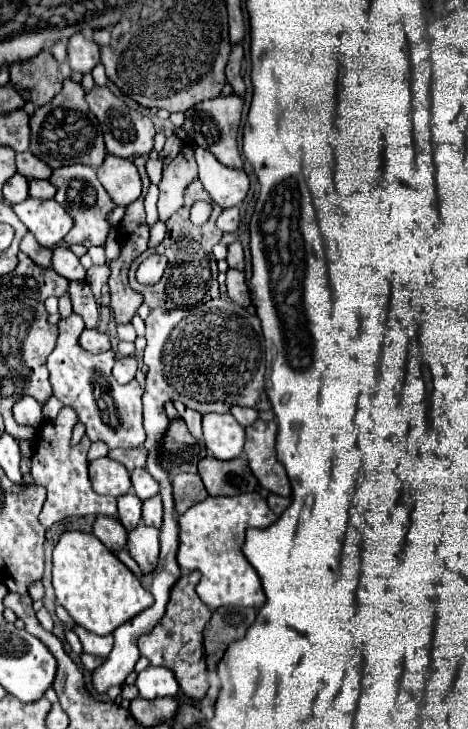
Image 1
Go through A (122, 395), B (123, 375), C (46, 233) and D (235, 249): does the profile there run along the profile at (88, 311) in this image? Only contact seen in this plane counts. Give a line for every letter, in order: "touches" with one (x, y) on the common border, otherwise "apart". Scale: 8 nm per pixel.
A: touches (81, 318)
B: apart
C: apart
D: apart

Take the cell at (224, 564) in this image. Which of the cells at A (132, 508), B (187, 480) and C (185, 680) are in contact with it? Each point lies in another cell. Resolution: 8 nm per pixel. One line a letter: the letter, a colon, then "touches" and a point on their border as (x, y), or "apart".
A: apart
B: touches (193, 505)
C: touches (196, 586)

